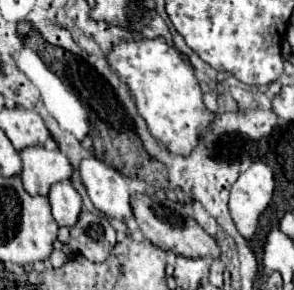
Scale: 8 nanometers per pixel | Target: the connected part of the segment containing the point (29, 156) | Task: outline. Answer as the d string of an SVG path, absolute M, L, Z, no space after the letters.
M28 147L20 151L22 159L22 183L30 195L48 195L50 187L58 181L68 181L72 177L72 165L64 153L58 149L50 151L46 147Z

